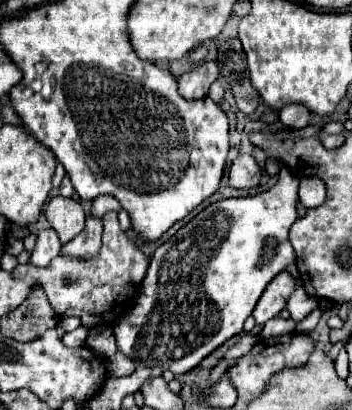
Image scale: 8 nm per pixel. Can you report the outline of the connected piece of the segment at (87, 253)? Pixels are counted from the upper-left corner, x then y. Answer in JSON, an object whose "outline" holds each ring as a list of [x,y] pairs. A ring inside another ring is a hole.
{"outline":[[[88,216],[86,228],[76,238],[66,242],[60,250],[60,254],[80,258],[80,260],[94,258],[94,256],[98,256],[100,246],[102,246],[100,236],[102,236],[102,220],[94,220],[92,216]]]}

